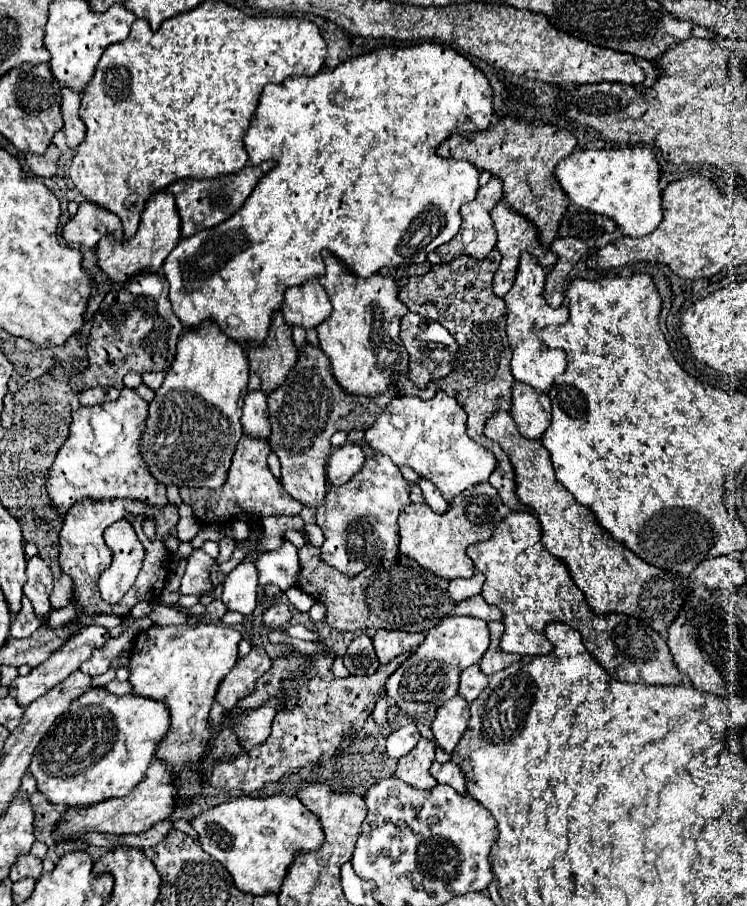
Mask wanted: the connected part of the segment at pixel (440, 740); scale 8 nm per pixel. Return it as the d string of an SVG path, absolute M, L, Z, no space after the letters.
M453 696L453 700L447 700L437 710L437 716L431 724L437 746L443 748L447 754L451 754L467 728L467 720L469 720L469 704L461 696Z

